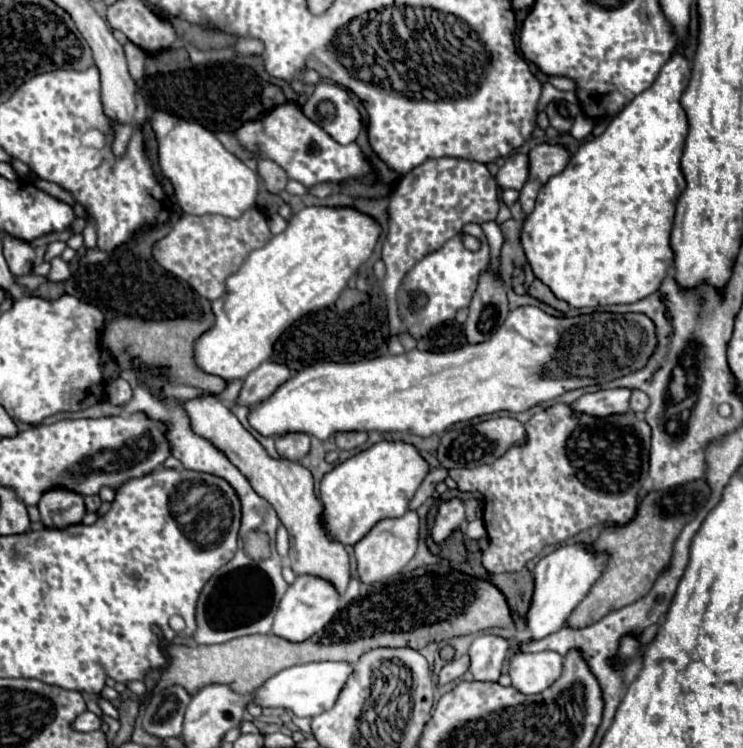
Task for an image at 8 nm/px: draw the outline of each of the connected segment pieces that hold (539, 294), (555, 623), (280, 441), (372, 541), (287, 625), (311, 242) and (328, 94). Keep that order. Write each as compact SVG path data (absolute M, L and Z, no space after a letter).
M533 280L533 284L529 286L529 296L537 298L539 302L543 302L543 304L559 310L559 312L567 312L569 310L569 304L559 300L559 298L555 298L555 294L541 280Z
M591 542L565 544L555 552L543 556L533 570L535 594L527 614L527 628L529 628L527 636L545 638L557 632L561 626L565 626L575 606L589 594L591 586L607 570L607 562L609 562L609 554L605 550L591 550Z
M289 432L275 438L279 456L287 460L299 460L309 452L309 436L305 432Z
M407 510L399 518L383 518L379 520L357 544L355 544L355 558L357 558L357 572L365 584L379 582L389 578L405 568L405 564L415 556L419 544L419 516L413 510Z
M307 574L297 576L297 580L289 586L289 590L285 592L285 598L279 604L279 610L273 622L273 634L291 642L303 642L311 638L333 620L333 616L339 610L339 598L341 594L329 580L319 576L307 576Z
M309 206L297 212L285 232L273 236L263 248L253 250L247 260L243 262L241 270L227 278L227 294L213 302L215 312L215 326L213 330L205 332L195 346L197 366L201 366L209 374L217 374L227 382L247 376L255 370L261 362L269 360L273 342L301 316L307 312L319 310L321 306L333 304L343 288L347 286L349 278L357 272L357 268L369 260L375 250L375 244L381 236L381 224L357 208L349 206Z
M321 82L315 86L315 92L309 96L309 100L303 104L303 112L309 120L319 124L335 142L339 144L351 144L361 132L361 114L357 106L353 104L349 92L337 84Z

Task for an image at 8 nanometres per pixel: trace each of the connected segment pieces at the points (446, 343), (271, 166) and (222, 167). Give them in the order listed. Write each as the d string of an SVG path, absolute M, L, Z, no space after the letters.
M447 322L437 328L433 328L423 338L417 338L419 350L431 350L431 352L443 352L443 350L457 350L467 344L463 326L457 322Z
M259 160L257 170L259 170L259 176L261 176L261 180L269 192L285 190L289 176L279 164L275 164L273 160Z
M155 110L151 114L151 126L159 144L159 168L169 178L175 190L175 204L189 214L221 214L229 218L239 218L247 208L255 206L255 196L259 190L259 178L253 170L249 170L235 154L231 154L211 130L201 126L199 122L187 122L163 110Z

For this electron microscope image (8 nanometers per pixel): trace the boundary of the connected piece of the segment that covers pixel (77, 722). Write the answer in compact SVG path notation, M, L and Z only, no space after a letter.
M85 710L83 714L79 714L79 716L73 720L73 724L71 724L71 728L77 730L77 732L99 730L99 726L101 726L101 718L97 718L97 716L95 716L93 712L89 712L89 710Z

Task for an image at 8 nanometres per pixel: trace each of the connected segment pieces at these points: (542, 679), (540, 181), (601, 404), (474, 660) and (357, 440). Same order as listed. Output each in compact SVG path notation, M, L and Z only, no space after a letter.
M517 652L511 656L511 686L523 694L539 694L561 676L563 656L557 652Z
M539 144L539 146L535 146L531 152L529 152L529 180L527 180L527 184L521 188L521 198L519 198L519 202L521 202L521 206L523 206L523 210L527 212L527 214L531 214L533 212L533 206L535 206L535 198L537 198L537 192L539 192L539 188L551 178L551 176L557 176L557 174L561 174L563 170L565 170L565 166L567 166L567 162L569 162L569 150L563 146L563 144Z
M615 388L615 390L599 390L593 394L583 394L579 400L569 404L577 414L589 416L613 416L629 412L629 388Z
M483 634L475 638L475 642L469 648L469 670L475 676L475 680L491 680L497 682L501 676L501 666L507 656L509 642L499 636Z
M337 432L335 442L341 450L353 450L367 440L367 432Z

